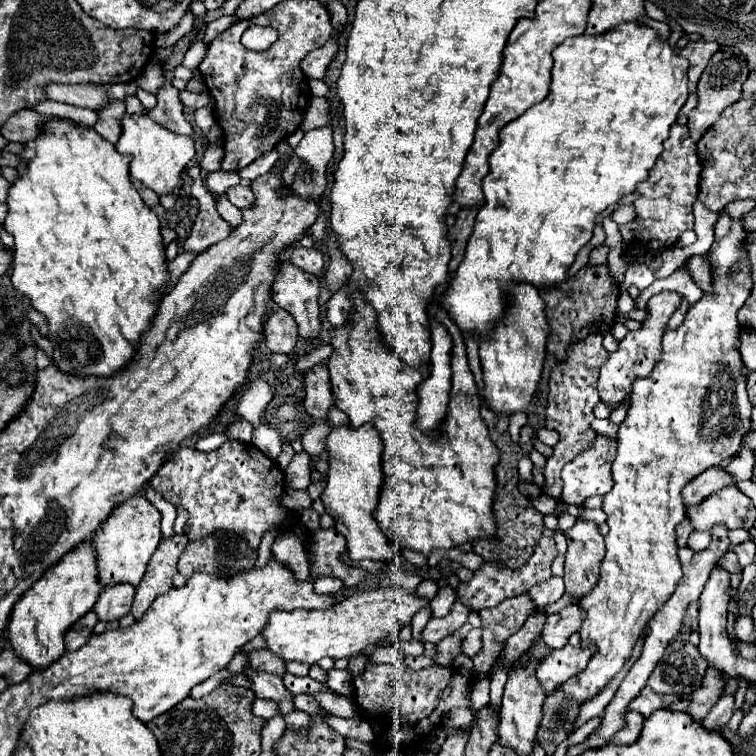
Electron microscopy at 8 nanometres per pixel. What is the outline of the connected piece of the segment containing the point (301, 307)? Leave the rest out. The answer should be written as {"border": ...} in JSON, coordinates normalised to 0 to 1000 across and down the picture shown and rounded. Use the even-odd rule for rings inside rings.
{"border":[[[369,345],[358,396],[388,417],[396,443],[406,451],[417,451],[422,446],[422,388],[425,374],[419,364],[396,356],[385,345]]]}

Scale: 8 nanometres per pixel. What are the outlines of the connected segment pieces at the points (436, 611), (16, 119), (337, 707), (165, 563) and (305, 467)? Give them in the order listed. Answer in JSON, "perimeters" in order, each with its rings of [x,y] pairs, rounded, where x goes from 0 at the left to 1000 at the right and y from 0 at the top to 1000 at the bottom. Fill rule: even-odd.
{"perimeters":[[[[594,774],[591,776],[583,776],[581,784],[578,784],[578,790],[570,795],[573,816],[591,813],[597,808],[599,798],[602,798],[602,782],[599,782],[599,776],[594,776]]],[[[28,144],[22,147],[15,157],[9,157],[1,168],[1,179],[9,187],[25,187],[33,189],[38,184],[46,184],[46,179],[54,173],[57,163],[62,160],[60,152],[46,149],[41,144]]],[[[425,914],[425,917],[414,917],[414,925],[430,935],[435,943],[446,946],[446,948],[467,948],[472,946],[472,938],[467,933],[467,927],[456,919],[448,919],[443,914]]],[[[229,708],[213,713],[208,729],[197,739],[189,769],[181,774],[181,784],[173,803],[173,813],[179,819],[184,819],[210,787],[216,787],[229,776],[229,761],[234,758],[234,739],[242,731],[247,716],[250,716],[247,708]]],[[[403,597],[388,602],[385,612],[377,618],[377,636],[380,636],[380,642],[385,647],[401,647],[401,649],[406,649],[406,644],[411,642],[409,612],[411,612],[411,604]]]]}

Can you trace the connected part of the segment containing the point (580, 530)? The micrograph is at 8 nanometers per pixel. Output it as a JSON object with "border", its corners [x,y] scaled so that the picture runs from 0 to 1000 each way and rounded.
{"border":[[[771,684],[747,702],[747,710],[753,718],[747,734],[747,782],[758,790],[771,790],[792,766],[800,716],[790,692]]]}

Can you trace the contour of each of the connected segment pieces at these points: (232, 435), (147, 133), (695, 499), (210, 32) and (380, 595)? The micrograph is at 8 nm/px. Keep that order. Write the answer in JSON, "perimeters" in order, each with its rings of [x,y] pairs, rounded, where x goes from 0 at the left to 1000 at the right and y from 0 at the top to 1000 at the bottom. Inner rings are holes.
{"perimeters":[[[[311,557],[300,565],[300,581],[303,583],[319,583],[319,586],[329,586],[335,573],[335,565],[327,557]]],[[[189,147],[187,152],[165,149],[160,155],[160,181],[152,194],[157,202],[176,205],[173,234],[189,239],[208,258],[226,255],[239,245],[239,229],[247,224],[250,213],[258,205],[258,189],[253,181],[226,176],[221,168],[205,163],[194,152],[194,147]]],[[[940,618],[935,623],[930,623],[925,631],[919,631],[917,636],[909,639],[909,644],[903,647],[903,665],[906,671],[917,671],[925,668],[930,660],[935,660],[940,652],[970,642],[970,631],[959,623],[959,620],[948,620]]],[[[295,20],[295,22],[290,22],[290,25],[284,25],[284,28],[279,28],[276,33],[274,33],[274,38],[271,38],[271,46],[269,46],[269,57],[279,57],[287,46],[292,46],[303,33],[308,33],[311,28],[316,28],[311,20]]],[[[525,774],[493,782],[475,782],[462,792],[446,798],[438,806],[390,806],[390,808],[361,808],[356,827],[348,832],[353,858],[372,866],[377,874],[398,874],[406,880],[419,877],[427,869],[454,872],[478,864],[485,853],[501,851],[533,829],[544,827],[552,808],[565,803],[567,792],[552,790]]]]}

